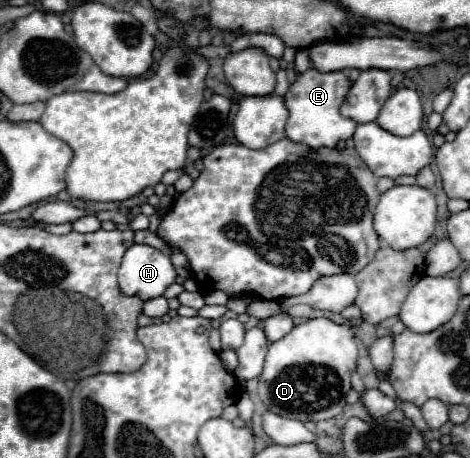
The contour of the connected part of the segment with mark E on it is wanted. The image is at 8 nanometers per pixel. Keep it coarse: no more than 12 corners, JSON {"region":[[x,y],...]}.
{"region":[[344,71],[300,73],[284,97],[286,137],[336,147],[356,123],[340,115]]}

